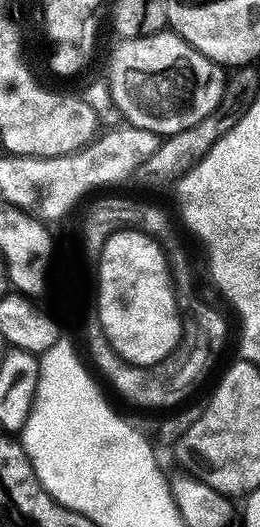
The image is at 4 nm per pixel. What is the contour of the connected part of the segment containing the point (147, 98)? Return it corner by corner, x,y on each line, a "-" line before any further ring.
162,30
140,36
131,36
120,41
122,44
109,56
107,83
112,103
128,123
143,130
151,130
162,138
180,132
188,133
197,124
202,124
219,106
225,95
227,72
220,64
203,55
189,44
178,32

